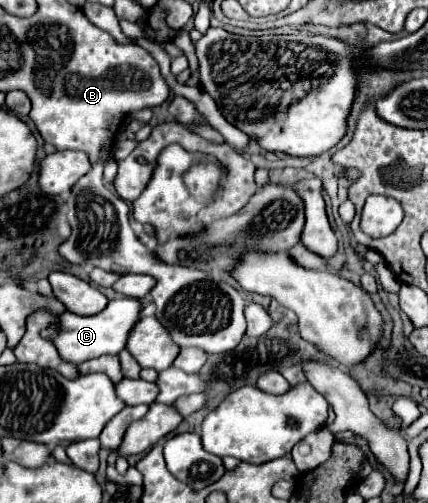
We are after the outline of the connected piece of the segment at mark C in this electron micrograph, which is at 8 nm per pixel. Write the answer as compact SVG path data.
M123 297L123 299L109 301L107 309L103 309L103 313L97 313L97 315L81 316L65 311L59 319L59 325L63 327L63 331L55 337L53 335L55 325L50 325L42 331L42 337L55 343L55 347L59 349L59 355L65 361L71 361L77 365L83 361L89 361L91 357L99 357L99 355L107 355L107 353L117 355L119 351L123 351L127 347L129 333L135 327L135 323L139 321L141 309L143 309L143 305L139 299Z

